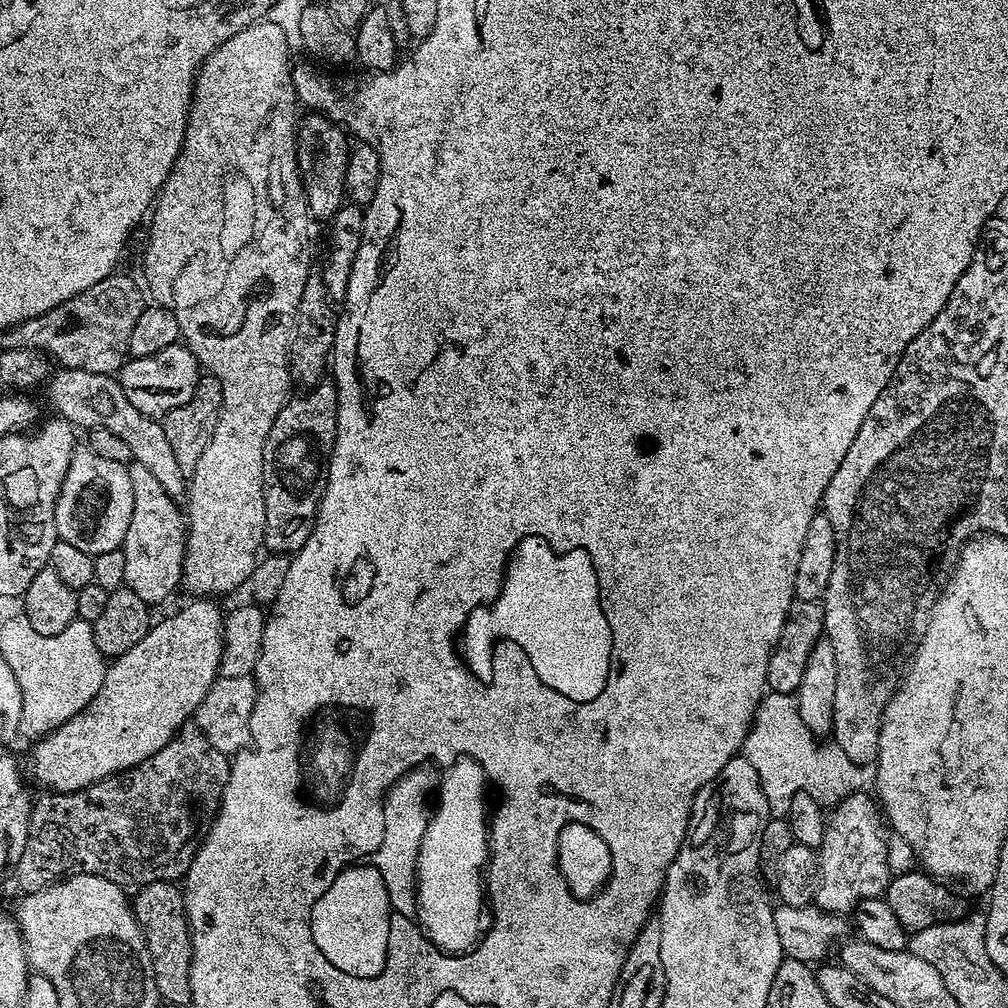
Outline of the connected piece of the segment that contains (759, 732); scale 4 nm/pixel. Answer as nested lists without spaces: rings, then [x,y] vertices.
[[[768,692],[762,697],[752,717],[752,729],[744,740],[742,755],[758,770],[758,782],[762,782],[769,813],[787,817],[790,798],[799,792],[808,792],[815,800],[822,801],[820,762],[826,762],[830,756],[816,744],[819,744],[817,737],[802,722],[795,695]]]

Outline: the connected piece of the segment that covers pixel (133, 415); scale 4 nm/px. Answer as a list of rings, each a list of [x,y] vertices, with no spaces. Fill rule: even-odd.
[[[60,368],[53,371],[46,381],[48,387],[48,400],[57,417],[63,418],[69,424],[80,430],[97,428],[110,430],[130,446],[132,460],[137,464],[146,466],[162,490],[174,498],[180,498],[186,492],[186,473],[178,466],[174,458],[174,450],[170,441],[166,439],[166,430],[163,423],[155,416],[142,414],[126,398],[126,390],[122,390],[119,379],[115,375],[92,374],[90,370],[74,370],[73,368]]]

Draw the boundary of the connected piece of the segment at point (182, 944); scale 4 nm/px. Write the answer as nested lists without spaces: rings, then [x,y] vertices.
[[[159,880],[135,889],[131,897],[132,912],[148,943],[154,982],[161,1001],[168,1004],[187,1005],[190,994],[190,962],[192,961],[192,935],[184,909],[184,893],[173,881]]]

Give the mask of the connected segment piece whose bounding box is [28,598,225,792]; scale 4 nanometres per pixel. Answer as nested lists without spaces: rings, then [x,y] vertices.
[[[196,598],[191,602],[193,604],[186,605],[181,612],[157,624],[155,621],[138,646],[130,646],[126,654],[115,657],[105,667],[102,686],[84,711],[33,743],[36,745],[32,748],[28,768],[44,790],[77,792],[115,772],[133,768],[138,762],[158,754],[158,750],[162,750],[162,746],[174,739],[176,733],[195,717],[202,698],[220,676],[225,613],[220,612],[216,605],[219,603],[212,598]]]

